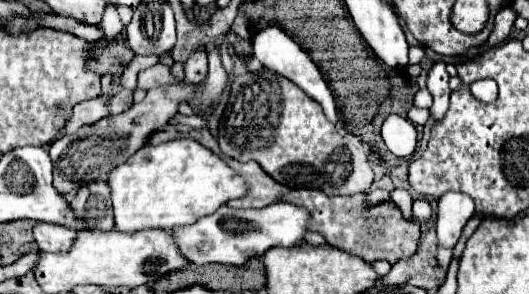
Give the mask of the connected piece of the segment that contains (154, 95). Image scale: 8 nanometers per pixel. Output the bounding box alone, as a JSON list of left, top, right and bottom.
[49,82,195,194]

